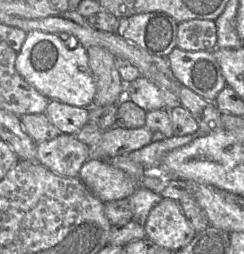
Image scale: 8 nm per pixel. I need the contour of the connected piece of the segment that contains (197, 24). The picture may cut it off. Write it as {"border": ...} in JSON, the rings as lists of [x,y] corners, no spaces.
{"border":[[[193,19],[178,24],[177,48],[184,51],[213,51],[217,47],[217,26],[213,20]]]}

